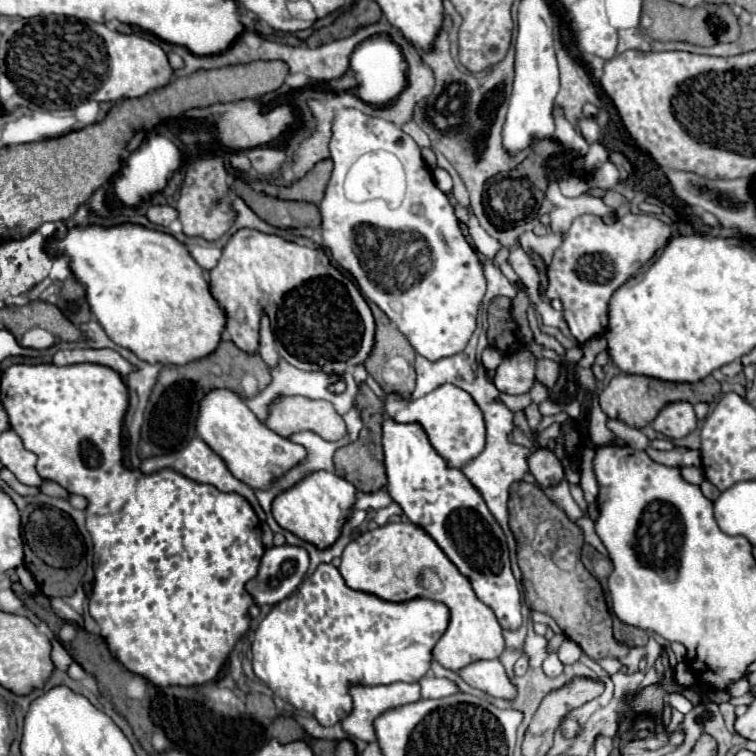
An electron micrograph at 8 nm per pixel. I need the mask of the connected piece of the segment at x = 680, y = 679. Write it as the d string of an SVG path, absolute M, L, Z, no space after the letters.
M678 664L674 672L676 672L676 682L682 684L682 686L690 686L690 684L694 684L694 680L696 680L692 672L686 672L686 664Z

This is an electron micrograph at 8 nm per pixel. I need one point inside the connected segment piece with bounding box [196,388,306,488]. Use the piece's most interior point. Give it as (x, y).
(255, 455)

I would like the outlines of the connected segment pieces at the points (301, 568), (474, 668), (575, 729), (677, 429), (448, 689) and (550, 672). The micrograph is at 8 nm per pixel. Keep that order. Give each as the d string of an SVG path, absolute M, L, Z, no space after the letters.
M282 544L282 546L272 546L272 548L266 548L264 550L264 556L260 558L260 566L258 566L258 574L246 582L246 592L252 596L254 604L256 606L272 606L280 600L284 600L286 596L290 596L298 584L302 582L302 578L306 576L308 572L308 564L310 564L310 558L308 558L308 552L300 546L290 546L290 544Z
M476 660L456 672L466 684L496 698L514 698L516 688L510 684L500 660Z
M564 718L562 722L560 722L560 732L564 734L564 738L578 738L578 736L582 736L582 726L576 722L576 720L572 720L572 718Z
M670 402L660 410L652 426L656 432L662 432L664 436L688 436L696 428L694 408L688 402Z
M436 676L422 678L420 686L422 686L422 698L442 698L442 696L452 696L460 692L456 682L448 678L436 678Z
M550 652L548 658L542 662L542 670L544 670L546 676L554 678L554 676L558 676L564 670L564 664L558 660L558 654L556 652Z

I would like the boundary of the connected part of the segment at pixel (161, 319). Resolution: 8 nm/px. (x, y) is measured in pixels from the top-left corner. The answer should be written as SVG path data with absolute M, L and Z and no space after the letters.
M116 224L116 226L74 226L74 228L68 228L64 232L64 236L58 236L56 232L52 236L46 238L46 246L44 250L50 254L50 256L66 256L70 262L70 272L72 276L86 288L86 302L90 306L90 312L96 316L96 320L100 322L100 326L104 328L104 332L108 334L108 338L112 342L116 342L118 346L124 346L128 350L132 350L140 360L144 362L150 362L150 364L188 364L192 360L198 360L198 358L204 358L208 354L214 352L214 348L218 348L220 344L220 334L222 330L226 328L226 324L222 324L222 308L218 306L218 302L210 296L210 290L208 290L208 282L206 282L206 276L204 276L204 270L188 256L188 252L184 250L184 246L170 234L166 232L160 232L160 230L150 230L150 228L144 228L140 224Z

